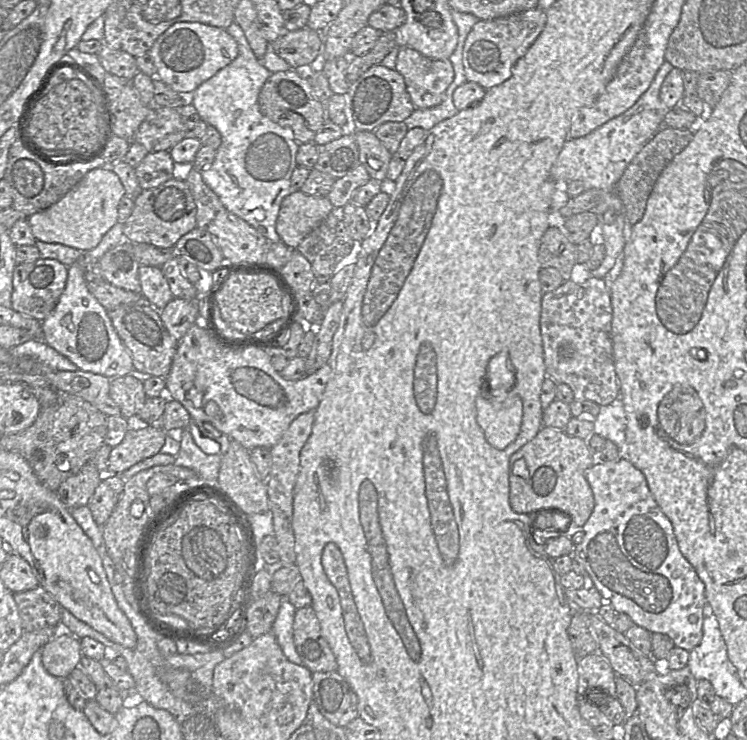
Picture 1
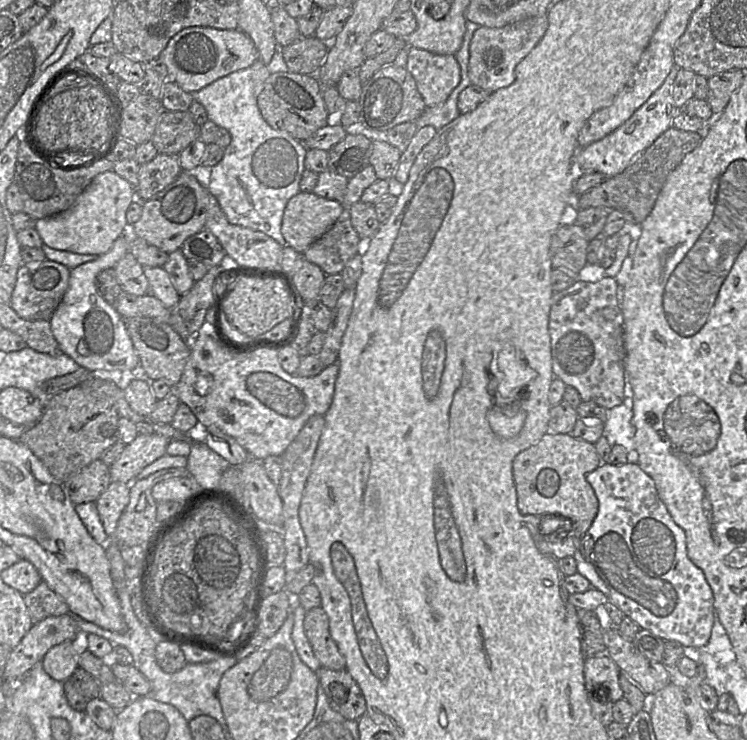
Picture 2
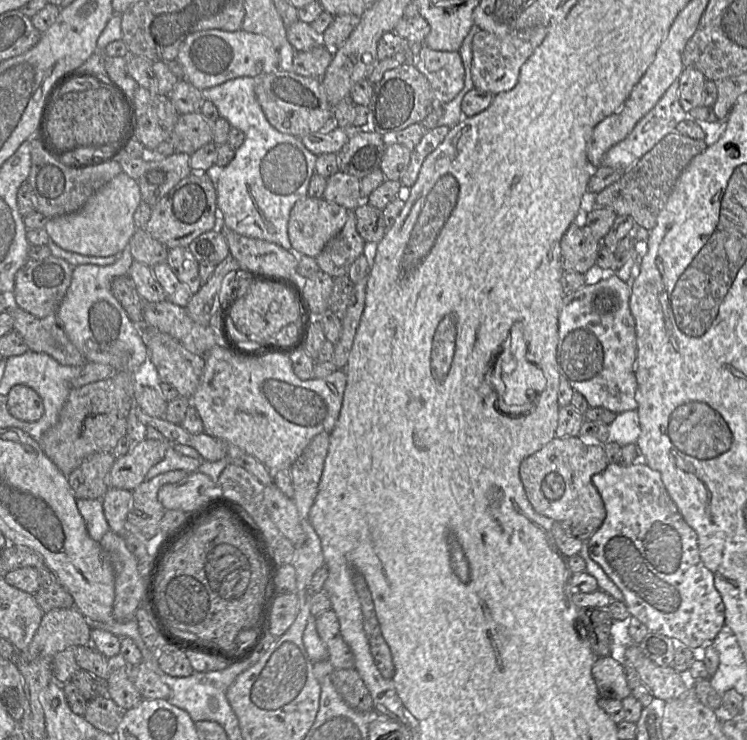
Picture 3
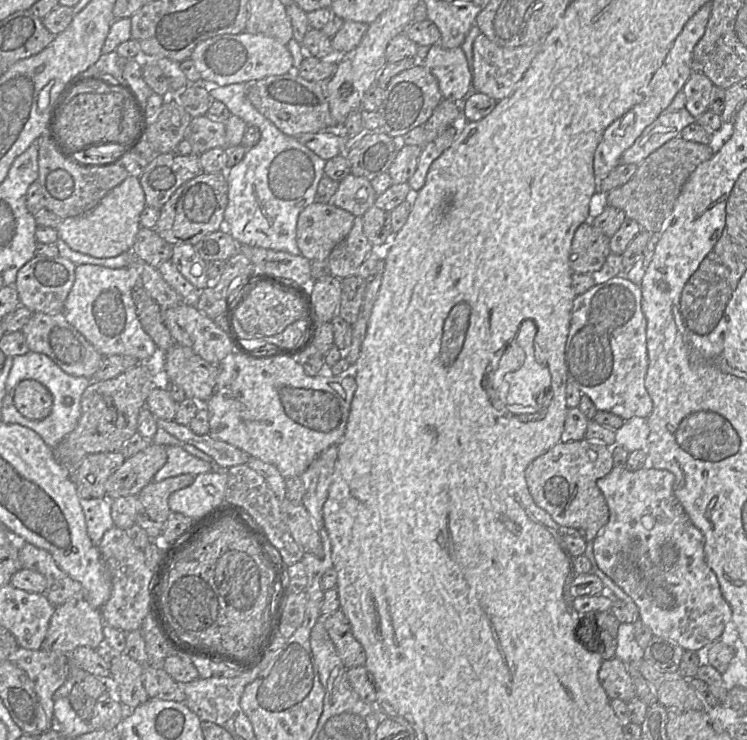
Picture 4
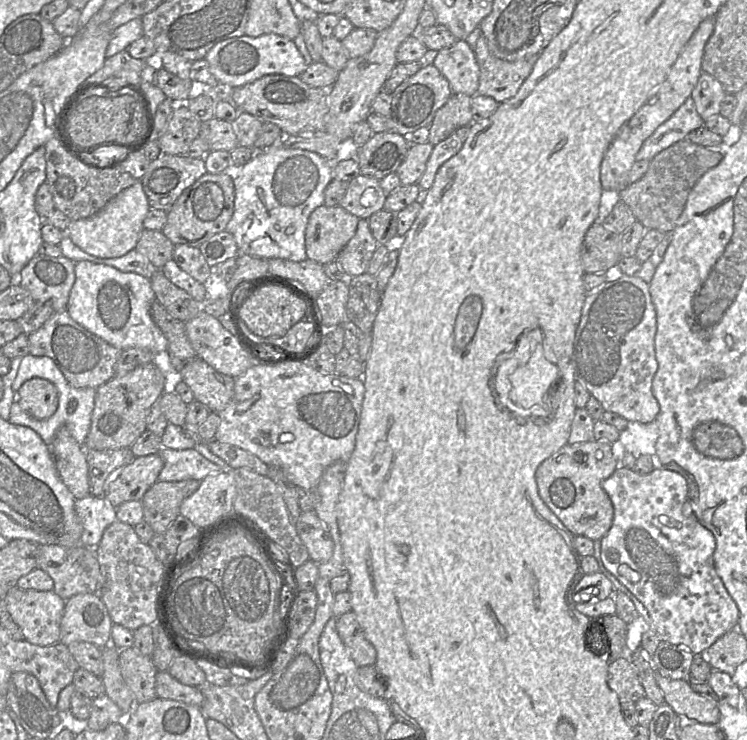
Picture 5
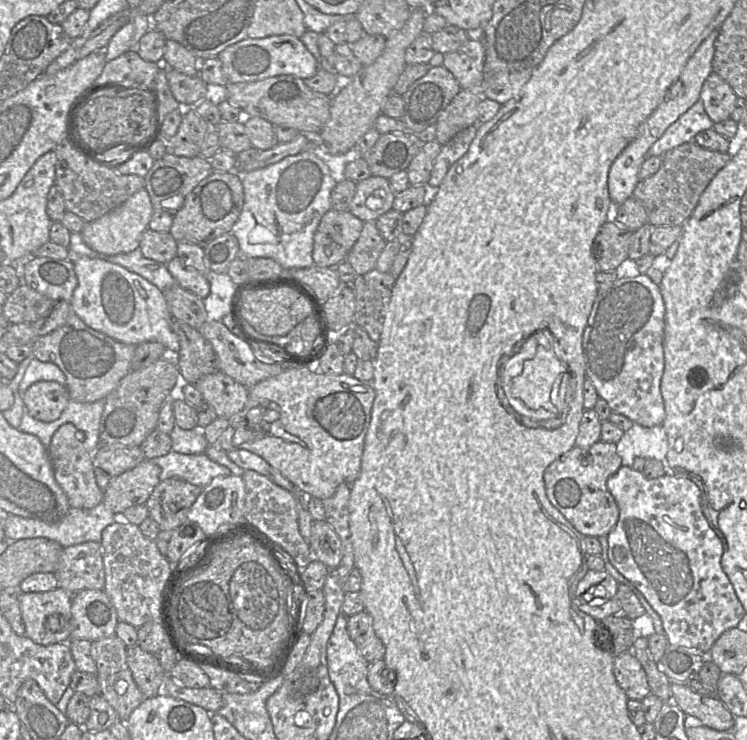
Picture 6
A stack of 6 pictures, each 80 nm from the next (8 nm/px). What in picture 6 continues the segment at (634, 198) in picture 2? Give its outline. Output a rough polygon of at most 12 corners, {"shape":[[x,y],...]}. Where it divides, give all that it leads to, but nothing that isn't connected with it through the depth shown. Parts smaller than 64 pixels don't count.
{"shape":[[683,143],[632,197],[652,227],[682,226],[727,153]]}

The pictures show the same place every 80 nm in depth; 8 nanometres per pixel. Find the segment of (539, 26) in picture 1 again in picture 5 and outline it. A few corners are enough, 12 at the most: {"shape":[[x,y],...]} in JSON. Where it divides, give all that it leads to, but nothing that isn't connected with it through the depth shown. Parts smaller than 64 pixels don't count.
{"shape":[[483,34],[474,53],[477,93],[498,104],[516,95],[539,56],[515,62],[490,53]]}

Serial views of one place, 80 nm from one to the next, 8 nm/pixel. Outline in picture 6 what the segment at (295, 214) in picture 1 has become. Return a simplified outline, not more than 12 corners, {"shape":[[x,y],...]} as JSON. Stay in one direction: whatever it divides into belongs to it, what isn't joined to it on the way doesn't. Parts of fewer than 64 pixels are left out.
{"shape":[[327,211],[313,237],[314,264],[345,261],[363,223],[349,211]]}

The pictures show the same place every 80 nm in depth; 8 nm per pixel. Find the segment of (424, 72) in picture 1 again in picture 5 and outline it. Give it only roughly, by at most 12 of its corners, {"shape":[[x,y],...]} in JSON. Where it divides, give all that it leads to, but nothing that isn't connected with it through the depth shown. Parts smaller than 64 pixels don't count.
{"shape":[[466,41],[437,51],[432,65],[452,94],[477,94],[479,66]]}

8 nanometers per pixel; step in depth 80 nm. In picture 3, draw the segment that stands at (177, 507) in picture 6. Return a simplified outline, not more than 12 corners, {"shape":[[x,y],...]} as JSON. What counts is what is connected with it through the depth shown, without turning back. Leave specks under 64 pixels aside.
{"shape":[[174,470],[132,491],[127,529],[147,540],[159,532],[165,508],[158,492],[189,476]]}

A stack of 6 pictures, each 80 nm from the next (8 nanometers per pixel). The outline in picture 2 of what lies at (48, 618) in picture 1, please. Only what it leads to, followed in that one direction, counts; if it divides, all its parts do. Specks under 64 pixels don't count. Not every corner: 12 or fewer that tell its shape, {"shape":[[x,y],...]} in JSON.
{"shape":[[44,581],[25,594],[34,624],[70,612]]}

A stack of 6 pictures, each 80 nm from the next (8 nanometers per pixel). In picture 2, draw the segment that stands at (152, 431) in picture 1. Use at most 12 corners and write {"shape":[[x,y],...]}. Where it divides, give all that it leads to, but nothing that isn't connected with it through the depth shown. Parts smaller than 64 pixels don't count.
{"shape":[[139,433],[109,466],[111,481],[130,485],[166,454],[169,442]]}

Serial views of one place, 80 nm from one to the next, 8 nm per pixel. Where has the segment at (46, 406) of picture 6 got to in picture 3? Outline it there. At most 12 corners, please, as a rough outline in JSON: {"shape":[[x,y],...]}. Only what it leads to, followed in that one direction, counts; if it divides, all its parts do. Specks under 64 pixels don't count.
{"shape":[[13,386],[7,396],[9,413],[34,422],[44,414],[38,393]]}

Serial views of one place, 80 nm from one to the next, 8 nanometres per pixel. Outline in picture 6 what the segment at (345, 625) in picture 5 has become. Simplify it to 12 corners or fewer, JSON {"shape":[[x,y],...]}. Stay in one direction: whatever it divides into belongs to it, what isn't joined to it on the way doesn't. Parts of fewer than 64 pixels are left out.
{"shape":[[365,611],[348,617],[347,631],[369,663],[384,660],[385,645]]}

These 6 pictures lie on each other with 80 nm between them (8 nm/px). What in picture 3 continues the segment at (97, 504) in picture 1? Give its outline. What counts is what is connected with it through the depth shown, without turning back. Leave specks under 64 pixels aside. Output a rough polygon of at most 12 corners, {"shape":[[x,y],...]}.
{"shape":[[109,488],[103,496],[111,531],[123,535],[132,491]]}

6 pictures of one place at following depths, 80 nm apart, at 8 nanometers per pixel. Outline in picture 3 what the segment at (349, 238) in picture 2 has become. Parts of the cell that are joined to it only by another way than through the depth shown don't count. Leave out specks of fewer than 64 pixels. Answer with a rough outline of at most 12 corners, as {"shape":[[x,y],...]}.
{"shape":[[354,210],[315,257],[333,278],[345,275],[363,254]]}

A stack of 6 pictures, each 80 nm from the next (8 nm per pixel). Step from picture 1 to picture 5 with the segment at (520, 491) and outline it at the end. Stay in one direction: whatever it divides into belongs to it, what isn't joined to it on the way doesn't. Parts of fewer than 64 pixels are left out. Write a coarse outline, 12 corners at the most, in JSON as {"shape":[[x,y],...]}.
{"shape":[[611,443],[560,448],[539,465],[541,499],[595,541],[613,522],[602,482]]}

